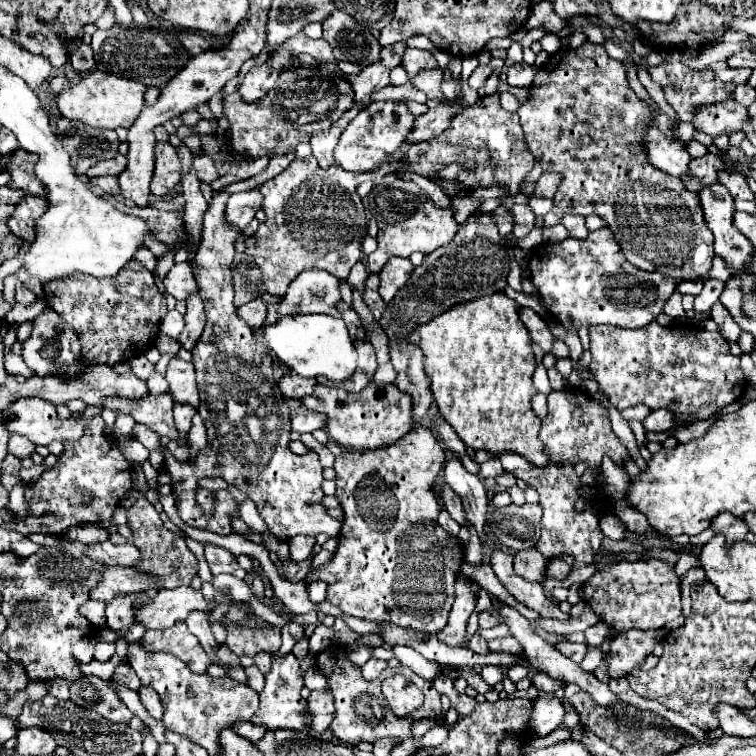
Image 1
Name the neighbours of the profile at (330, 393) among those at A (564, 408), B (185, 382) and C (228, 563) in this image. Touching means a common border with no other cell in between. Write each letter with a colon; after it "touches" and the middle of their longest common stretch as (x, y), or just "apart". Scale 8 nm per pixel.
A: apart
B: apart
C: apart

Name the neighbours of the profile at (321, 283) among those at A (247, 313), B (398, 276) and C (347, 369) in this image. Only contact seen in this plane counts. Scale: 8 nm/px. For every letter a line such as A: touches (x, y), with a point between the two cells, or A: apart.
A: touches (265, 315)
B: apart
C: touches (300, 314)

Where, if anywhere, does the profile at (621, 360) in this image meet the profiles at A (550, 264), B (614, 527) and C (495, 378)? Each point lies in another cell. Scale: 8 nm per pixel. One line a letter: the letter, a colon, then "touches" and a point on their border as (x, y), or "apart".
A: touches (622, 326)
B: apart
C: apart

